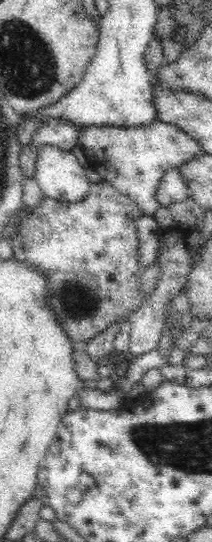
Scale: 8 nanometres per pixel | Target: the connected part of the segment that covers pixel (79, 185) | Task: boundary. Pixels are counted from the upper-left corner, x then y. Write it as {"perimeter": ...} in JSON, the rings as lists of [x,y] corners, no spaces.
{"perimeter":[[[56,146],[40,148],[34,178],[44,197],[65,203],[80,202],[90,192],[85,165],[70,150]]]}

